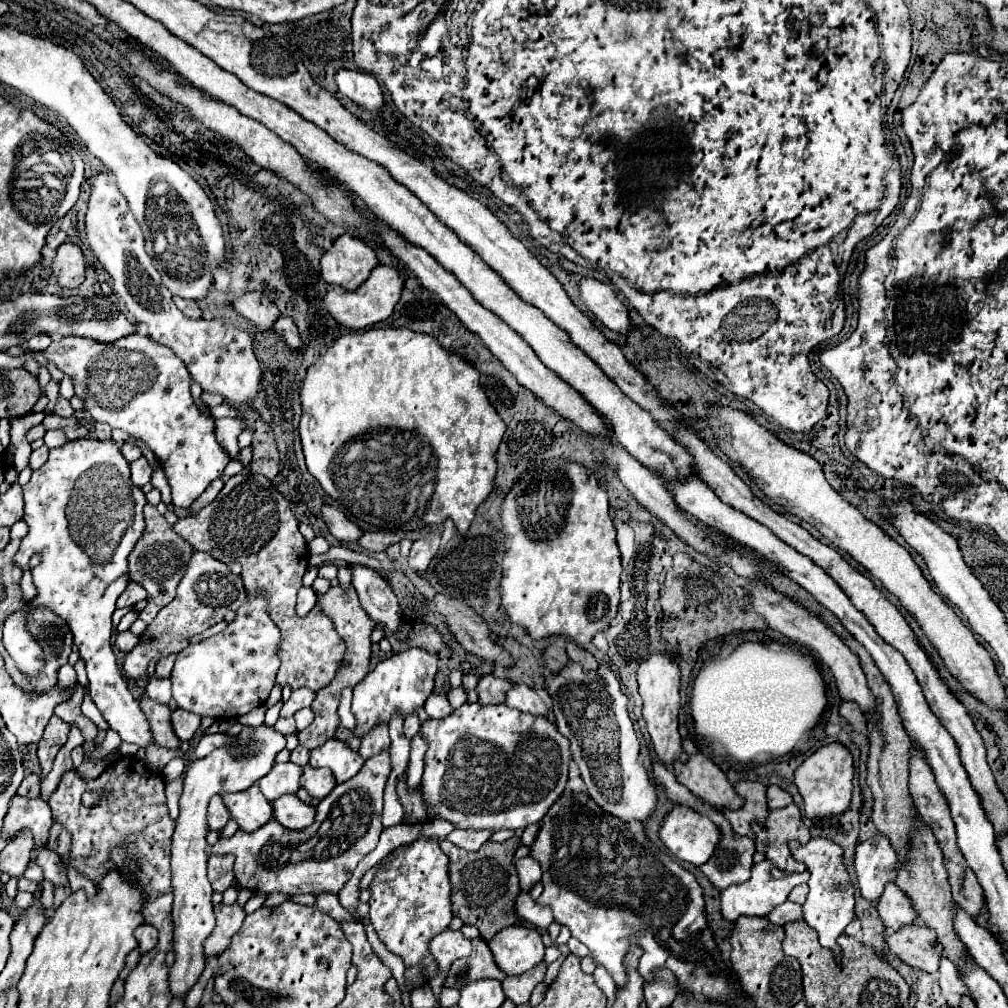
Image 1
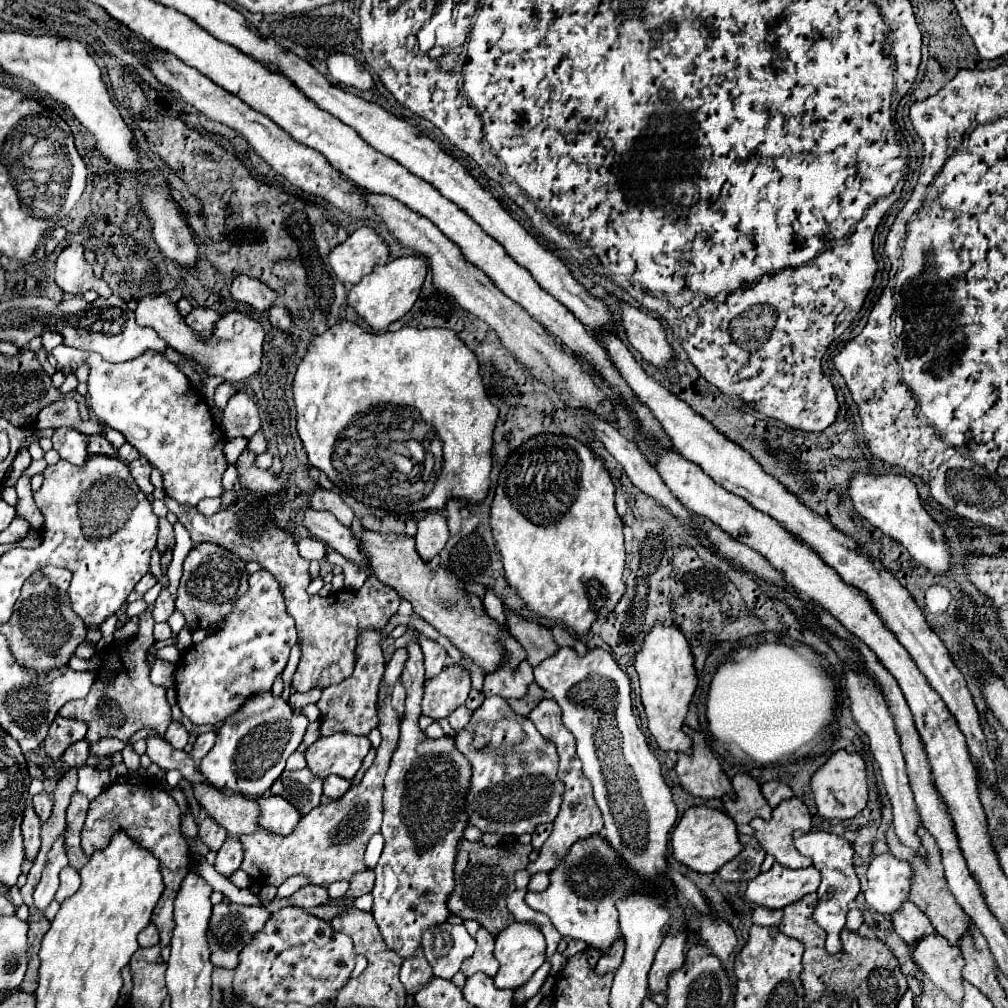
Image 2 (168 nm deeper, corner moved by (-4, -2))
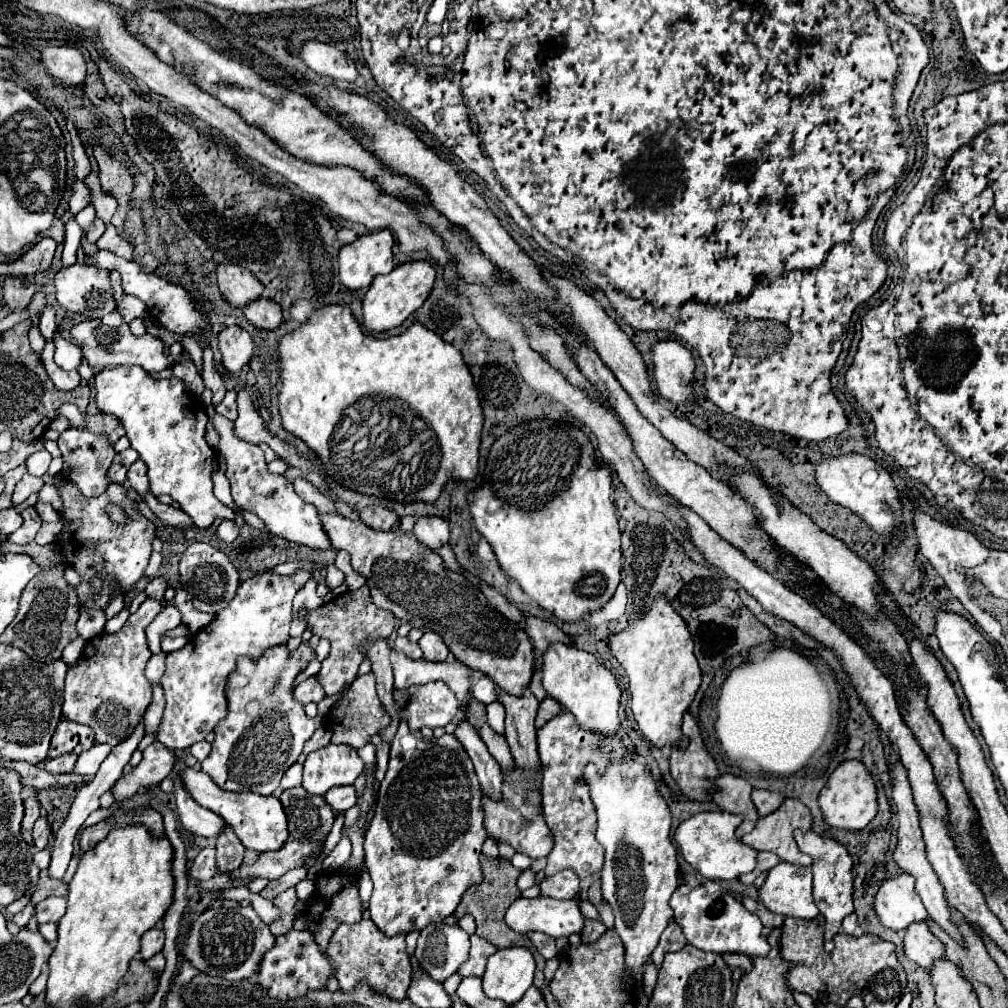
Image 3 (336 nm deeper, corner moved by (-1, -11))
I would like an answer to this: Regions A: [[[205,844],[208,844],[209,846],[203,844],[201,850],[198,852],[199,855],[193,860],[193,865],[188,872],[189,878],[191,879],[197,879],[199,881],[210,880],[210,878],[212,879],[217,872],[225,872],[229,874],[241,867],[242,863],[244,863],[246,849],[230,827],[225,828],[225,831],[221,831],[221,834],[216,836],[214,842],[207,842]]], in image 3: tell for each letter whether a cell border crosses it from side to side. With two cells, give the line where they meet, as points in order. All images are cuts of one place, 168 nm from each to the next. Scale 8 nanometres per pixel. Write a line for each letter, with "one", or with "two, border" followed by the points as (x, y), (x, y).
A: two, border (213, 842), (215, 848), (215, 867), (218, 871)

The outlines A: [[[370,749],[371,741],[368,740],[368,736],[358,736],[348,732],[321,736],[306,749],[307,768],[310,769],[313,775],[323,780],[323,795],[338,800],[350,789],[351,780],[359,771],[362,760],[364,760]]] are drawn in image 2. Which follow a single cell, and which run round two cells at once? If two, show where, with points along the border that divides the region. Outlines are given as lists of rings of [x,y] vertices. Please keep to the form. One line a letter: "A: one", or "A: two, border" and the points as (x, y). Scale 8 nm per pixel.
A: two, border (322, 779), (335, 774), (350, 782)

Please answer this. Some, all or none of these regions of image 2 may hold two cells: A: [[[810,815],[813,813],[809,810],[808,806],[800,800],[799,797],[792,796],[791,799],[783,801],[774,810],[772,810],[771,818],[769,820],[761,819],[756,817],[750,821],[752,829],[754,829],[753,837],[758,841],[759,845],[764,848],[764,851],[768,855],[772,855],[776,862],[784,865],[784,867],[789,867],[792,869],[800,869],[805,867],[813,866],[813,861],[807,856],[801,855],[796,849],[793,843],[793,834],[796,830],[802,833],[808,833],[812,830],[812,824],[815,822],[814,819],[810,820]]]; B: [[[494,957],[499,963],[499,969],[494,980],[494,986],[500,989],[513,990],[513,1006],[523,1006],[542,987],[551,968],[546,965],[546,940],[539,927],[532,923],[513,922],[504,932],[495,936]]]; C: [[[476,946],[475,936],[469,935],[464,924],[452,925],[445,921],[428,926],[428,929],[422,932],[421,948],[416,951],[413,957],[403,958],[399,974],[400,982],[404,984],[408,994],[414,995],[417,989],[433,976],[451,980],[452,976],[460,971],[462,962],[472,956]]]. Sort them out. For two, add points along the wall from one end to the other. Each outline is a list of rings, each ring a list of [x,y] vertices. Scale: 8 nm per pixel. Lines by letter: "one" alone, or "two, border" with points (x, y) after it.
A: one
B: two, border (544, 966), (539, 967), (524, 984), (513, 990)
C: two, border (420, 949), (427, 962), (433, 975)

